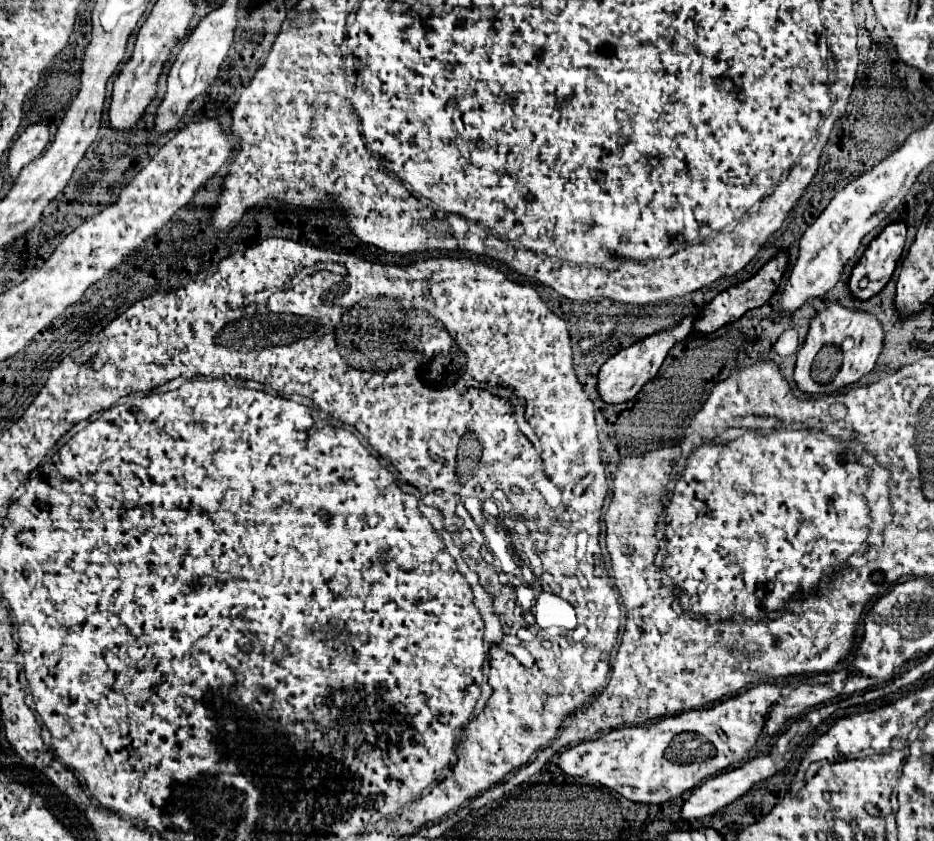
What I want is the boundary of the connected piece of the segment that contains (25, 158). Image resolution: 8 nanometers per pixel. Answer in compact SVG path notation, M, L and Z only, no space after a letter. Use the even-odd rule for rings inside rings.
M36 122L30 124L14 142L8 156L8 170L12 178L18 178L20 170L30 164L34 158L38 158L50 142L50 128L48 122Z

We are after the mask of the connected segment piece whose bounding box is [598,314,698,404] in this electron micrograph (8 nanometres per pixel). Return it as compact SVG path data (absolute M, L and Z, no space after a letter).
M692 314L692 316L686 316L682 318L682 322L678 322L678 326L670 328L670 330L660 330L658 334L650 334L638 342L634 342L632 346L616 352L614 356L608 358L608 362L600 368L598 372L598 392L602 396L604 402L610 402L610 404L618 404L618 402L626 402L630 398L634 398L640 388L656 376L656 372L660 370L664 358L668 356L668 352L672 350L672 346L676 342L684 342L686 338L692 336L694 332L694 322L696 322L696 316L698 314Z

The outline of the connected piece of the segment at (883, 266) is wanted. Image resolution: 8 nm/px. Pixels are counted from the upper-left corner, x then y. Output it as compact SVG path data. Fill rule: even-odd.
M902 220L888 224L864 250L862 258L852 270L850 276L850 292L860 298L868 300L870 296L878 294L894 274L894 268L900 260L906 240L906 224ZM868 280L866 288L860 288L858 282Z

